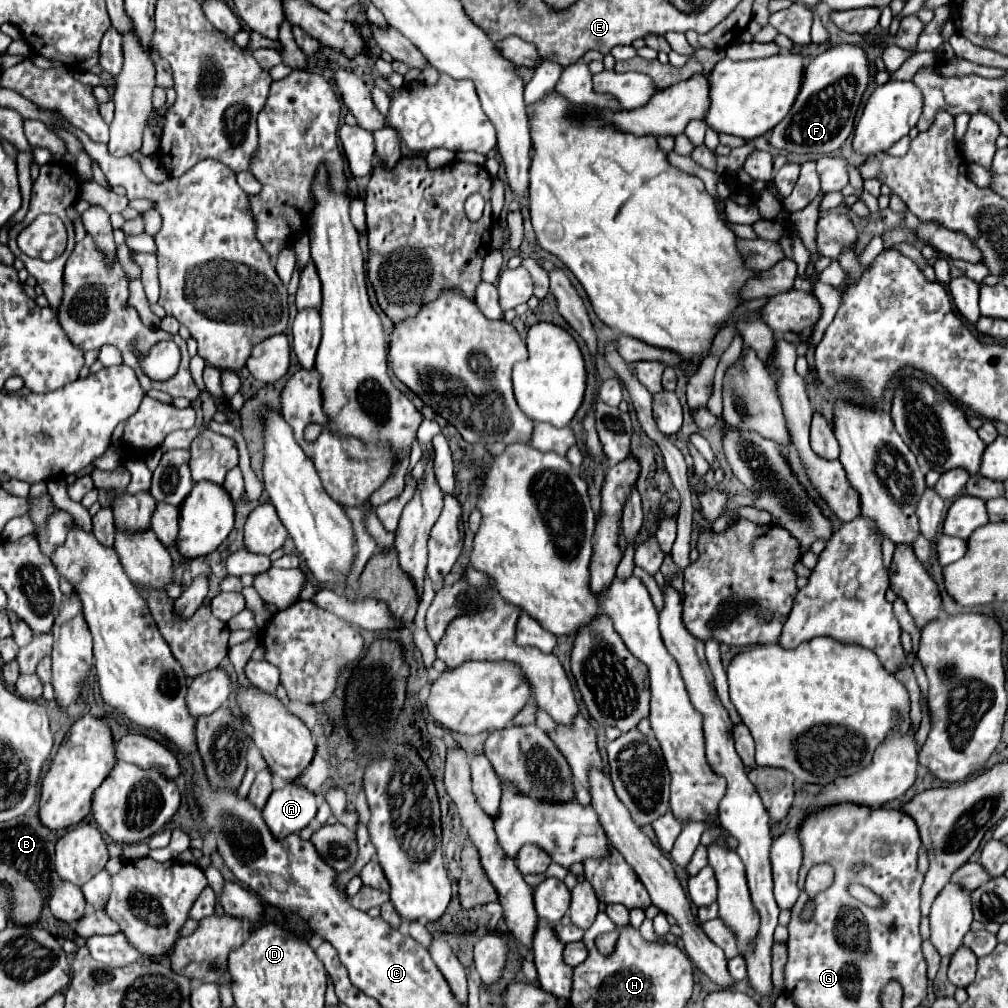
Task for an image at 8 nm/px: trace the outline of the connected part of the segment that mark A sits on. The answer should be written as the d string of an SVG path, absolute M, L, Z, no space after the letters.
M287 782L281 790L273 790L269 796L263 808L263 820L267 822L271 834L277 840L283 840L309 826L309 822L315 818L315 812L315 794L297 786L295 782Z

